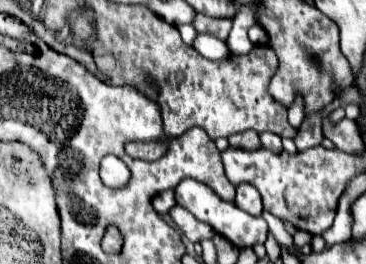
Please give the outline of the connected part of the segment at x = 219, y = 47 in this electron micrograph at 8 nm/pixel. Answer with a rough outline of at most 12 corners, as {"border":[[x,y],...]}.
{"border":[[198,33],[193,47],[212,60],[225,59],[230,50],[224,41]]}

